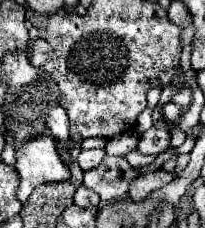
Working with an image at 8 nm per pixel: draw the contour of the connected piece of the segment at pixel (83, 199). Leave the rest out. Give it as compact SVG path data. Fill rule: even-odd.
M79 186L77 192L75 192L75 204L79 208L95 208L95 210L99 210L101 208L101 198L97 198L97 194L93 194L93 190L89 190L85 186Z

